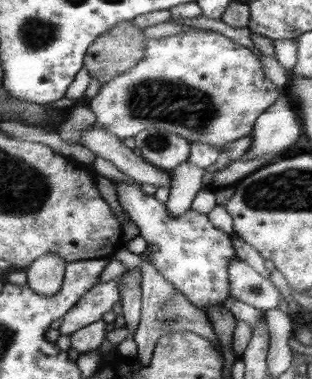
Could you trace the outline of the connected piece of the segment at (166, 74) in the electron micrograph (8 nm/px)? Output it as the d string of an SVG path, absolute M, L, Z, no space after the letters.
M200 29L160 39L147 39L144 59L129 71L120 73L120 76L103 84L97 96L89 100L89 107L97 116L97 126L121 141L135 138L137 133L148 128L157 128L179 135L190 143L211 145L217 152L221 152L227 143L250 135L255 129L256 121L284 93L284 89L278 88L265 77L255 53L226 36L217 35L217 31Z

